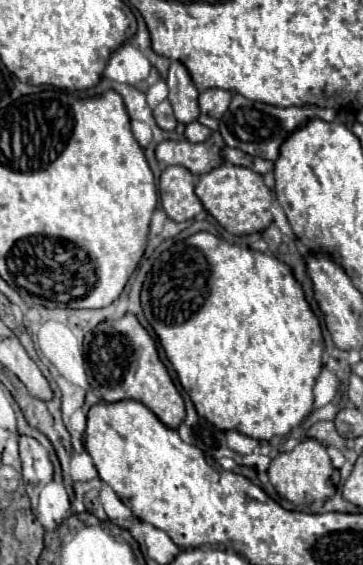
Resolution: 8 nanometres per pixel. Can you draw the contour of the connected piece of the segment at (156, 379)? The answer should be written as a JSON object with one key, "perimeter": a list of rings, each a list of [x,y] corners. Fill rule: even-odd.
{"perimeter":[[[127,313],[117,321],[99,323],[93,329],[93,337],[89,333],[85,339],[85,361],[89,383],[101,393],[103,401],[115,403],[121,399],[135,399],[149,407],[165,427],[177,429],[181,425],[185,417],[183,399],[165,365],[159,361],[151,335],[141,327],[135,315]]]}

